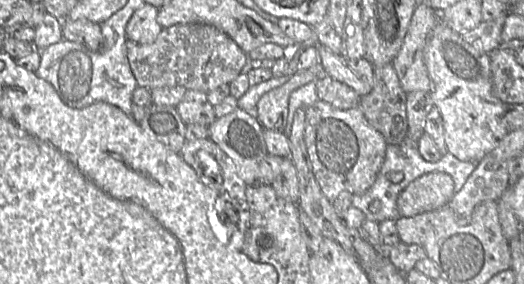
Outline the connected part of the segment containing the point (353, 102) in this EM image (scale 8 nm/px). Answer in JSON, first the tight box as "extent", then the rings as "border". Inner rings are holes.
{"extent":[315,76,360,110],"border":[[[329,76],[317,78],[315,84],[319,100],[342,110],[358,107],[360,96],[348,85]]]}

